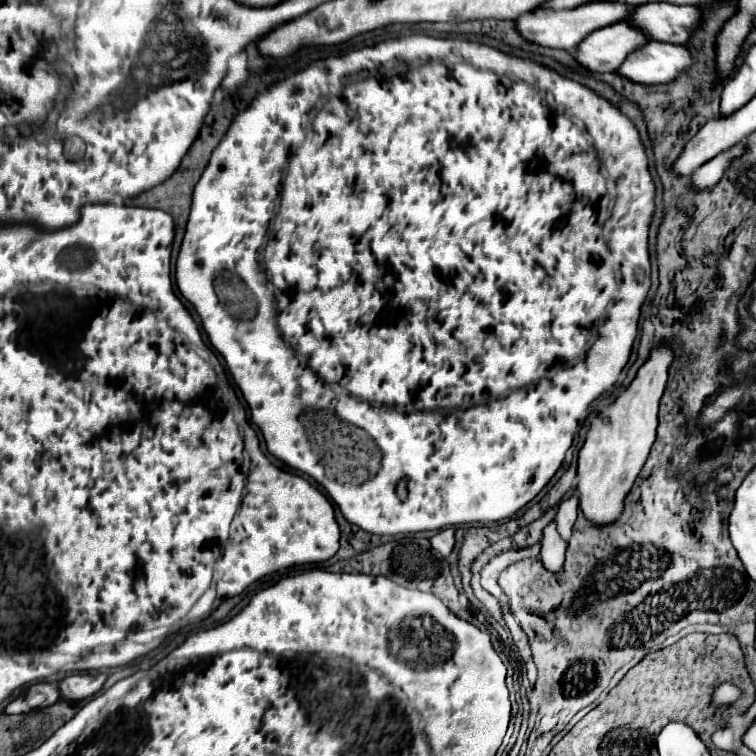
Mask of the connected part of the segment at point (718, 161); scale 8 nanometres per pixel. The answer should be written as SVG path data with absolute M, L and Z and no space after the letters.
M740 143L740 145L736 145L736 147L732 147L732 149L724 151L724 153L720 153L720 155L714 157L712 161L704 163L700 169L696 169L696 171L692 173L692 183L694 183L696 187L700 187L700 189L702 189L702 187L712 187L716 181L720 181L724 169L728 167L728 161L734 159L734 157L740 157L740 155L744 153L744 149L746 149L746 145Z

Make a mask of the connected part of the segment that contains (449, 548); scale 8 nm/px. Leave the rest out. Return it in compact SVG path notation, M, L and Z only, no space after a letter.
M448 527L448 529L440 531L440 533L436 533L434 537L430 537L432 547L434 547L438 553L442 553L444 557L448 557L448 555L454 551L454 543L456 543L454 531L456 531L454 527Z

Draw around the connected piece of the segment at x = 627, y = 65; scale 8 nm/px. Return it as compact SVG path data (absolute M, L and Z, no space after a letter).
M652 41L634 51L618 69L618 73L626 79L632 79L634 83L644 85L670 83L688 69L690 57L692 55L686 45Z

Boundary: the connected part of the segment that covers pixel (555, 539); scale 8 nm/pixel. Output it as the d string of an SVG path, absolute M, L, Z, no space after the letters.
M550 523L544 529L544 537L542 537L542 551L540 551L542 565L552 573L562 571L566 561L566 547L568 547L566 541L556 531L556 523Z

